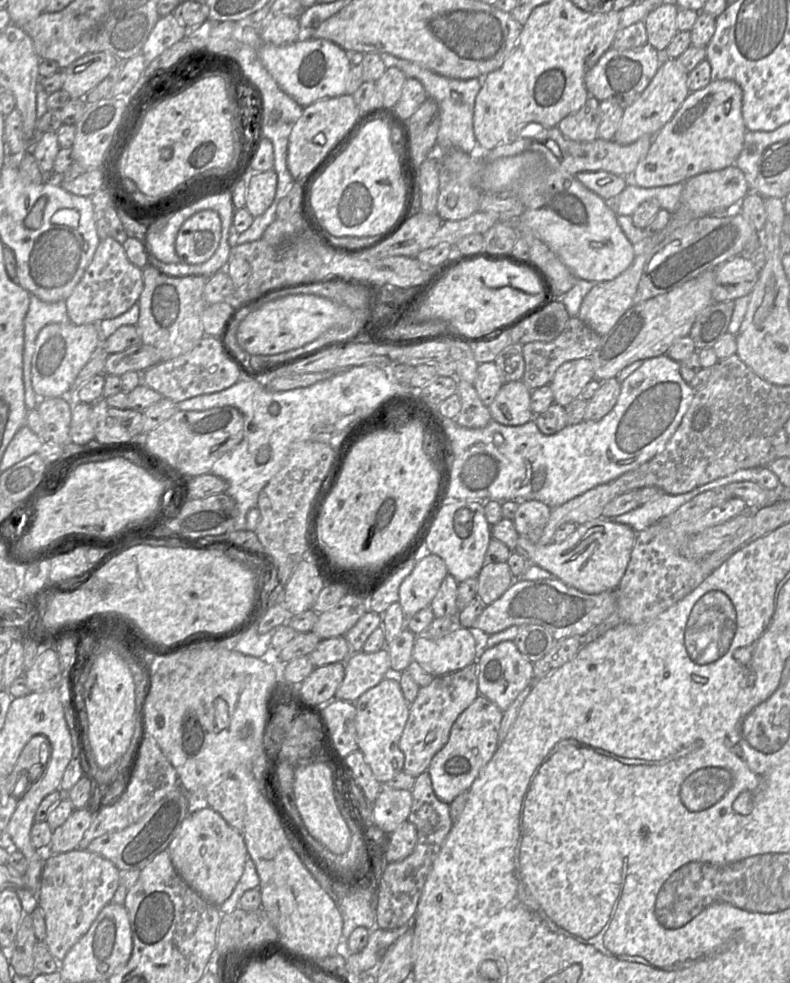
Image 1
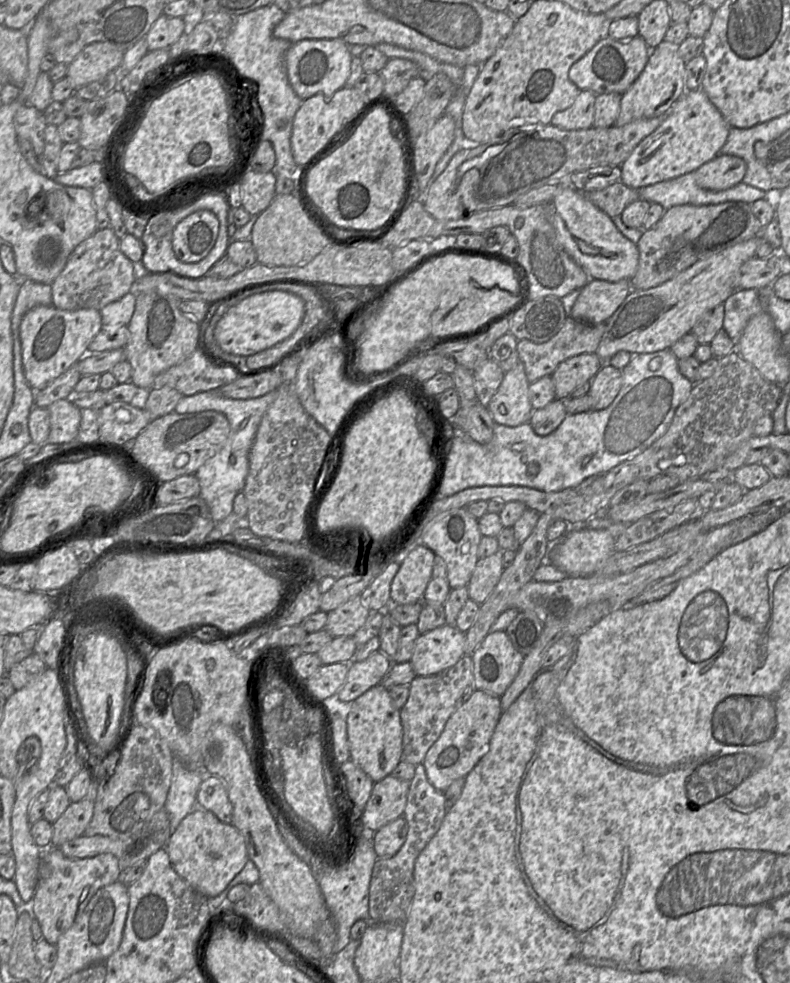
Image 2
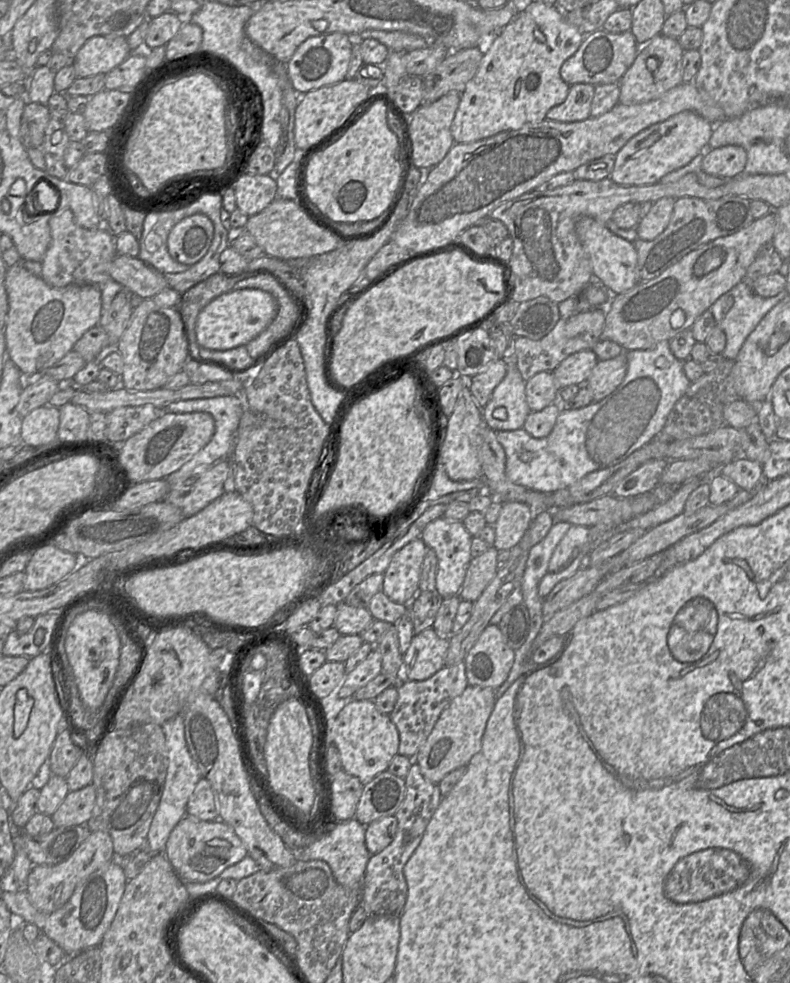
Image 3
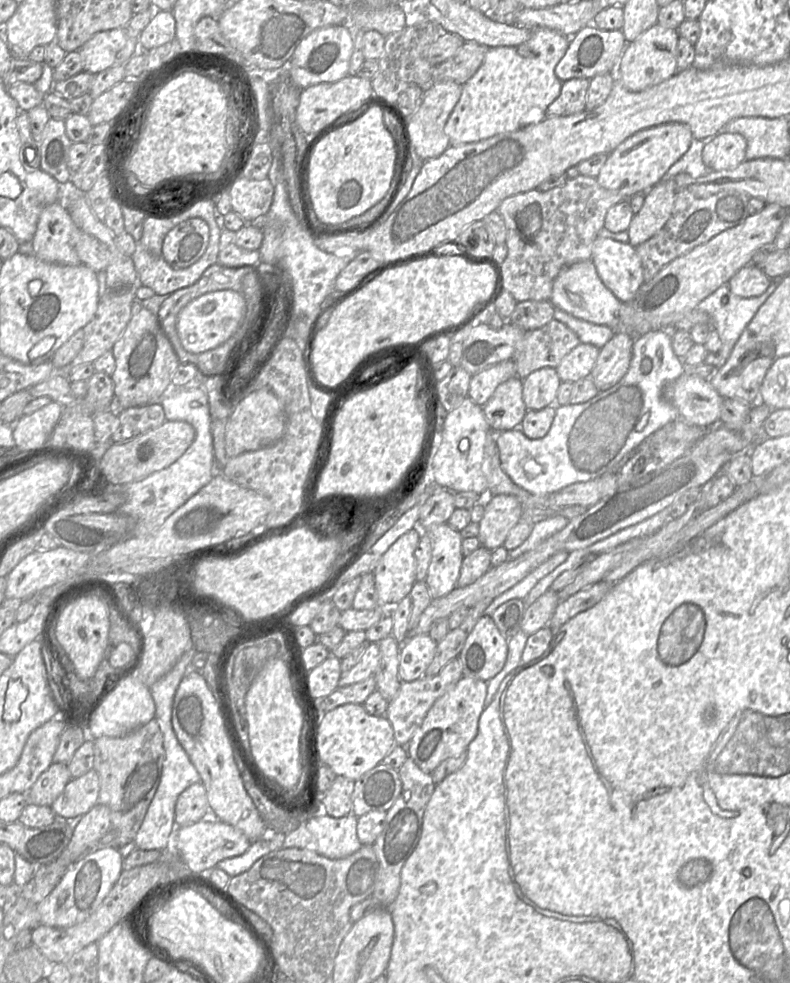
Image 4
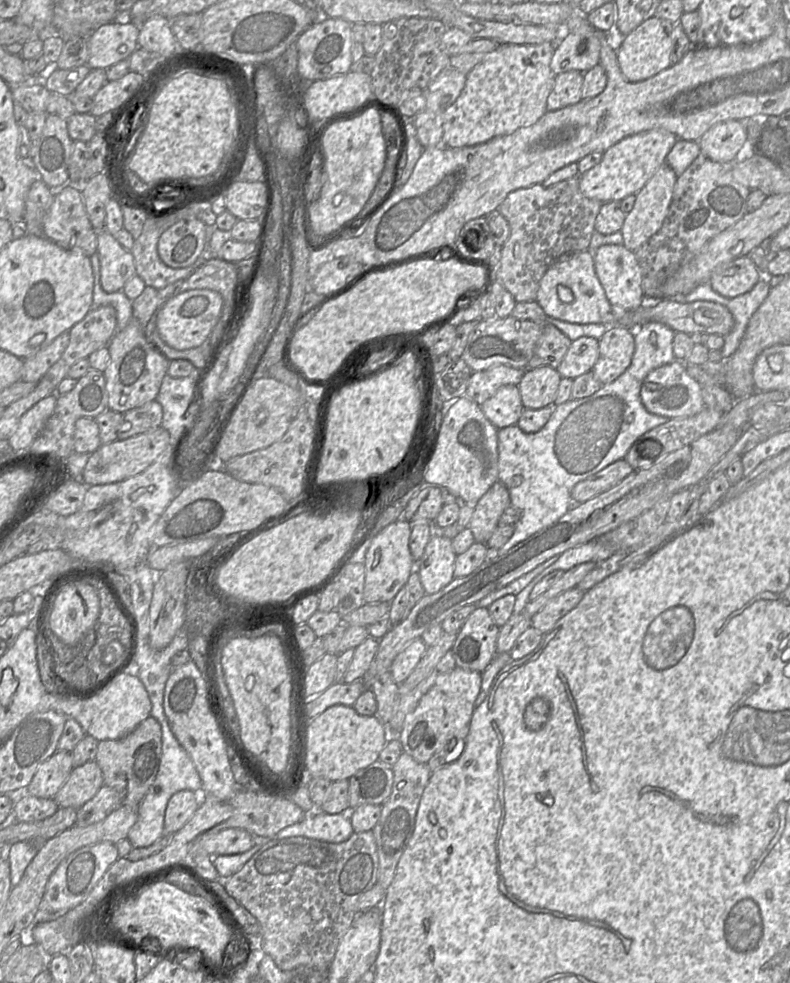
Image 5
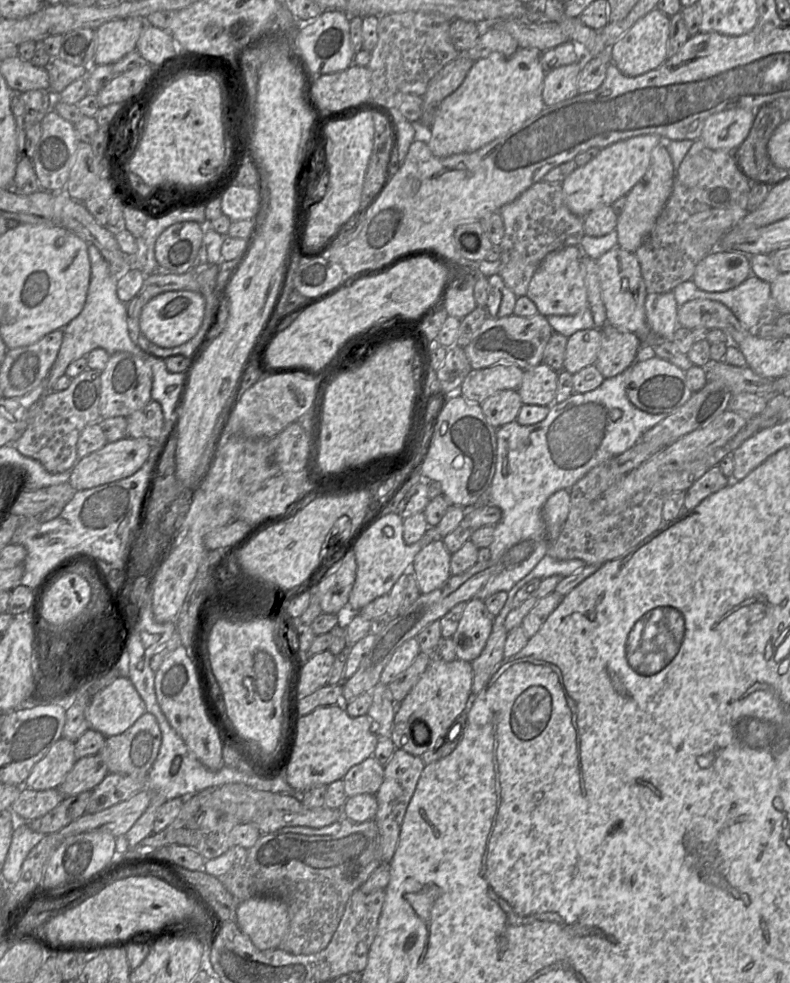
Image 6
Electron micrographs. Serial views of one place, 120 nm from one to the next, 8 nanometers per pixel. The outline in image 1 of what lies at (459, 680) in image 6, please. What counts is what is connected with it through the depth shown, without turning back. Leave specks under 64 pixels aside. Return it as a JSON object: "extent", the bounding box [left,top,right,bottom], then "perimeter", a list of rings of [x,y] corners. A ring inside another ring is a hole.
{"extent":[427,694,502,804],"perimeter":[[[479,694],[455,720],[448,742],[434,755],[427,769],[434,793],[440,801],[450,804],[459,794],[468,791],[482,773],[499,746],[502,717],[500,708]]]}

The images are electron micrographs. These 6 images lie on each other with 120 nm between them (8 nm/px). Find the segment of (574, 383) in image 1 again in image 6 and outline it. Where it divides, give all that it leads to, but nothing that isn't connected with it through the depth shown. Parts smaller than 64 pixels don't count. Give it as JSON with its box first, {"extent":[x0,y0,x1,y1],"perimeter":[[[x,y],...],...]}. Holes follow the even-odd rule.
{"extent":[563,327,601,375],"perimeter":[[[596,327],[579,330],[568,337],[563,370],[573,375],[587,366],[595,365],[600,340],[601,330]]]}

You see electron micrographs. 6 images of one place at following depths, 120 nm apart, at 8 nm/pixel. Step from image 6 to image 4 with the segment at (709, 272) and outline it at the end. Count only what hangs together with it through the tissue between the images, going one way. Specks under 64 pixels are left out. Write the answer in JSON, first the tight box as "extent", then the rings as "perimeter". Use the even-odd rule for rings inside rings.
{"extent":[729,263,772,298],"perimeter":[[[752,263],[742,267],[729,281],[731,292],[742,298],[757,297],[763,294],[772,279]]]}

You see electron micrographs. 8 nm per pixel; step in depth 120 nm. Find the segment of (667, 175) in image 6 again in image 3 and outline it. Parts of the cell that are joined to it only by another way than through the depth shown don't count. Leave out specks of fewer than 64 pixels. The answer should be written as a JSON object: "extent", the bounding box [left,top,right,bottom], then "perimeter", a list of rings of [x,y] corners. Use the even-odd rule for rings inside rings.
{"extent":[636,197,675,241],"perimeter":[[[664,197],[655,201],[649,212],[636,226],[637,237],[650,241],[660,235],[668,226],[674,210],[675,199]]]}

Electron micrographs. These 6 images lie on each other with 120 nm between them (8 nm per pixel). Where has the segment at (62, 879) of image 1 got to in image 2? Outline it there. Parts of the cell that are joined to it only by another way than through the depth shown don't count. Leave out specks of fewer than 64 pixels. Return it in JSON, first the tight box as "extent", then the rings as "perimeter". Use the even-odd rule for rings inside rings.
{"extent":[30,846,121,945],"perimeter":[[[53,846],[43,850],[30,912],[39,922],[43,938],[56,945],[60,936],[73,925],[76,916],[83,912],[95,893],[118,880],[121,867],[118,858],[111,853],[91,858],[68,858]]]}

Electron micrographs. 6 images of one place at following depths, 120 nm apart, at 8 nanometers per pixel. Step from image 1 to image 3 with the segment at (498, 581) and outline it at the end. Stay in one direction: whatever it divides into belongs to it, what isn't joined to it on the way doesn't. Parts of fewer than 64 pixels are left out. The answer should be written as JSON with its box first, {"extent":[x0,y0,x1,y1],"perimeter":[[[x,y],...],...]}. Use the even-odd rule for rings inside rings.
{"extent":[458,546,499,603],"perimeter":[[[489,546],[483,554],[471,559],[458,594],[462,600],[474,603],[481,596],[497,573],[498,553],[499,550]]]}

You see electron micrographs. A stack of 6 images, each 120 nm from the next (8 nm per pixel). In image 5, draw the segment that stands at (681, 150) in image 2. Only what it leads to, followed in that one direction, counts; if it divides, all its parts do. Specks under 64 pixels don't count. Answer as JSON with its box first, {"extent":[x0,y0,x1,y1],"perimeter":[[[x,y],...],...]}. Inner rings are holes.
{"extent":[578,129,678,203],"perimeter":[[[663,129],[641,132],[621,139],[607,149],[601,161],[578,175],[579,189],[584,196],[602,203],[621,201],[625,197],[636,194],[666,162],[666,158],[678,137]]]}

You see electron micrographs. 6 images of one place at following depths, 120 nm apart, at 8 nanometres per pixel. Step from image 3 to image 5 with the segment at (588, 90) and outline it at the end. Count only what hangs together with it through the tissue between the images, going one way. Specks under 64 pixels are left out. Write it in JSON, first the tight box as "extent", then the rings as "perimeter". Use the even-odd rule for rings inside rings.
{"extent":[547,70,583,111],"perimeter":[[[571,70],[557,74],[547,97],[547,111],[554,111],[582,100],[583,73]]]}

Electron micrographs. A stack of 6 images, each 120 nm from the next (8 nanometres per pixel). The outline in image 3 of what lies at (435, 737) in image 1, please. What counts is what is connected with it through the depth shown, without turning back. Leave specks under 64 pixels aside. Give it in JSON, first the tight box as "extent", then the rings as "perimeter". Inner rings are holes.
{"extent":[389,661,468,758],"perimeter":[[[464,661],[451,666],[444,666],[430,678],[412,681],[403,678],[397,684],[398,698],[389,714],[399,732],[398,753],[414,758],[420,747],[426,742],[442,711],[468,686]]]}

